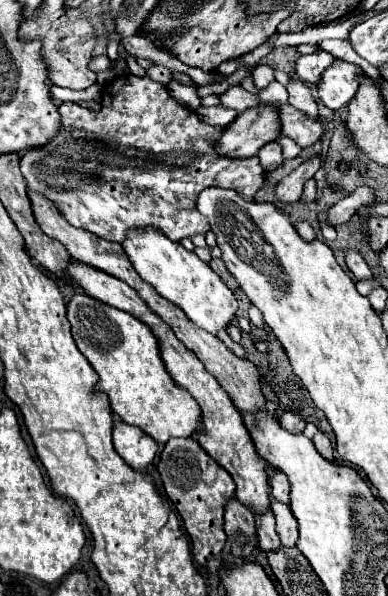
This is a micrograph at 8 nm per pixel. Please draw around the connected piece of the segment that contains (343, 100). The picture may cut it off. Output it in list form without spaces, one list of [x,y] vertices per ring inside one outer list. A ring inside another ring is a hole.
[[[335,59],[323,73],[321,79],[313,85],[313,91],[329,109],[339,109],[349,103],[349,99],[357,91],[357,65],[347,63],[343,59]]]

